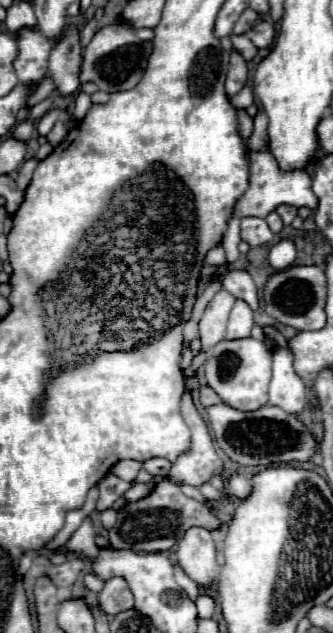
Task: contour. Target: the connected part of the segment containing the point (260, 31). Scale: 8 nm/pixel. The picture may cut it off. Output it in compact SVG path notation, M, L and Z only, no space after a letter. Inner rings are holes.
M262 21L256 29L250 29L246 35L250 37L250 41L252 41L258 49L266 49L266 47L270 47L270 45L272 45L274 35L276 35L276 29L274 29L274 25L272 25L272 23Z

